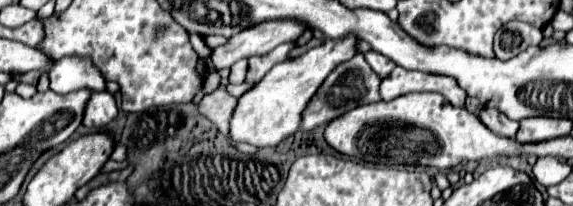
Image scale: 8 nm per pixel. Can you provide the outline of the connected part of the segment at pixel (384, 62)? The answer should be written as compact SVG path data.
M374 50L366 52L364 58L366 58L366 62L370 64L370 68L372 68L380 78L384 78L386 74L390 74L390 70L396 66L394 62L390 62L390 58L382 58L382 54L378 54L378 52L374 52Z

